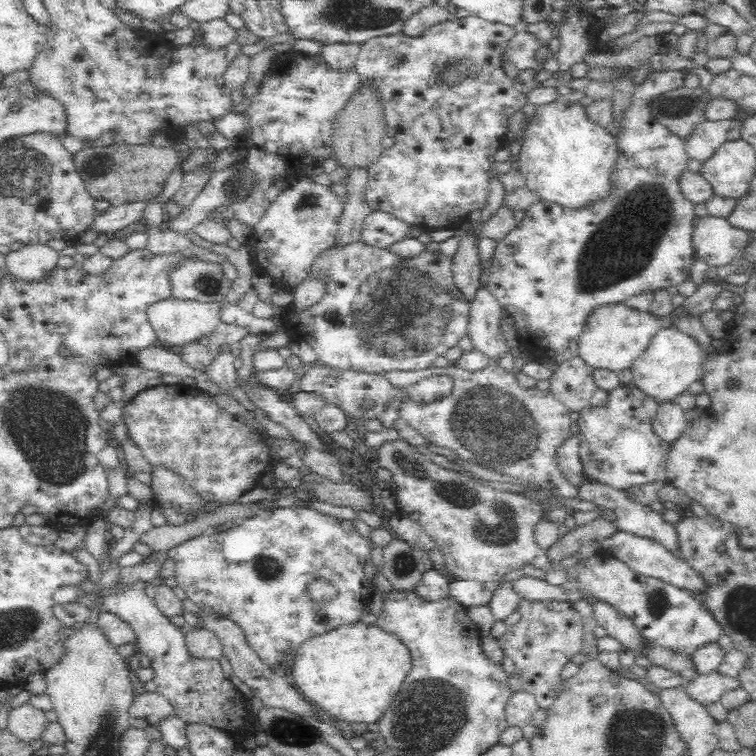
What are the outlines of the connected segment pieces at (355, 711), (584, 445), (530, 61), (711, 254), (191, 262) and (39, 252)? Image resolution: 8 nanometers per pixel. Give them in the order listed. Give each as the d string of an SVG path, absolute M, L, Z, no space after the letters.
M359 620L306 640L294 653L292 675L296 688L345 724L377 723L412 670L412 654L399 636Z
M632 384L609 392L604 406L591 406L579 411L582 479L607 484L614 490L626 490L634 484L670 483L667 462L670 447L655 434L652 423L659 405Z
M517 28L515 36L508 42L505 59L520 70L532 68L540 70L542 62L537 62L535 52L540 48L538 40L522 28Z
M708 215L695 221L692 244L698 258L712 268L730 264L748 243L748 232L732 226L727 219Z
M180 259L169 271L171 296L197 301L224 301L230 291L232 281L226 277L221 264L210 264L198 259Z
M26 244L5 255L8 272L16 280L42 282L58 264L58 251L44 244Z

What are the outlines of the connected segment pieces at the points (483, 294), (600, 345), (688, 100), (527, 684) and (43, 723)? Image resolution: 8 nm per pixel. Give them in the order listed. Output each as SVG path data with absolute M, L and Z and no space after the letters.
M487 285L478 288L470 304L467 334L474 349L484 353L490 360L506 351L513 351L506 344L500 326L503 309L490 294Z
M624 302L599 304L589 312L585 320L582 334L579 336L578 355L594 369L614 372L631 369L634 360L648 348L656 332L670 326L669 318L674 315L685 315L685 312L681 307L674 307L666 318L660 320L654 318L649 311L642 312Z
M709 87L678 88L652 103L652 115L672 133L686 139L698 124L709 120L706 108L714 99Z
M520 599L516 607L520 619L497 638L504 655L515 664L514 675L521 680L521 690L536 697L539 708L554 704L563 684L561 670L583 648L583 622L571 603L532 602Z
M29 702L9 710L7 730L24 742L40 740L49 721L44 711L32 706Z

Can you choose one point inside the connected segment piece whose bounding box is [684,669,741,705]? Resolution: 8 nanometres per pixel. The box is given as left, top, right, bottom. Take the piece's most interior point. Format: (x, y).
(708, 688)

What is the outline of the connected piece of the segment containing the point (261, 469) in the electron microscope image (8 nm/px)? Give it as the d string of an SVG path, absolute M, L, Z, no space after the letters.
M160 385L146 387L130 399L122 410L122 422L126 426L130 440L138 446L142 456L153 468L168 470L181 476L196 489L196 492L208 503L228 505L256 486L256 480L266 473L270 453L264 441L258 441L247 425L240 424L232 416L218 407L213 396L199 390L196 386Z

